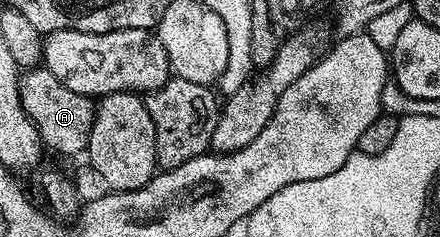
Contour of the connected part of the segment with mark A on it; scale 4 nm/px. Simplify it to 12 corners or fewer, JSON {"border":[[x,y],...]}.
{"border":[[49,70],[20,75],[19,96],[42,143],[88,147],[95,113]]}

